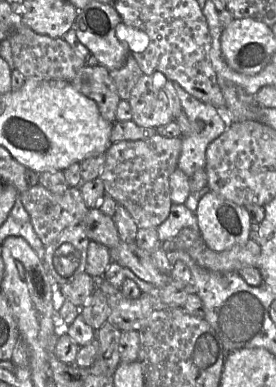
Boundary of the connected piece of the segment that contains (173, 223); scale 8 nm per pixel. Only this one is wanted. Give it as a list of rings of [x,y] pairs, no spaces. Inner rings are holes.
[[[207,185],[197,192],[191,192],[185,204],[172,204],[168,218],[157,227],[160,243],[176,237],[184,228],[199,231],[195,212],[200,199],[209,191]]]

